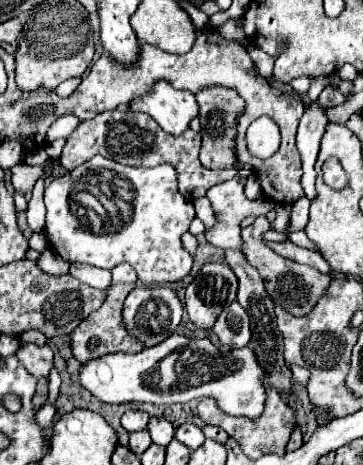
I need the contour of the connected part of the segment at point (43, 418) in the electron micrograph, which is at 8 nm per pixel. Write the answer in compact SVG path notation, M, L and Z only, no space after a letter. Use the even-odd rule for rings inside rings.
M44 405L40 411L36 411L36 421L38 421L38 425L42 425L42 429L46 429L52 423L54 415L56 415L56 411L50 411L50 405Z

